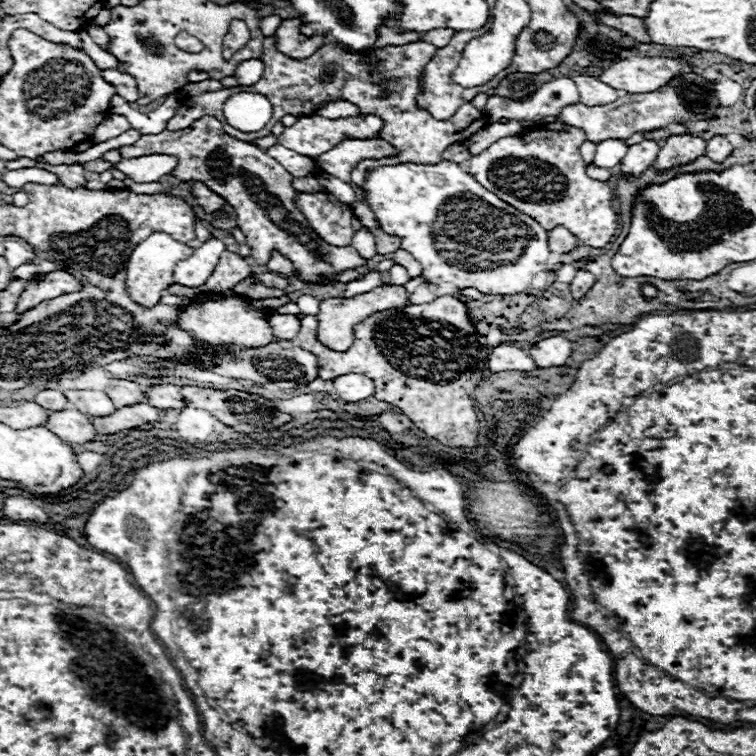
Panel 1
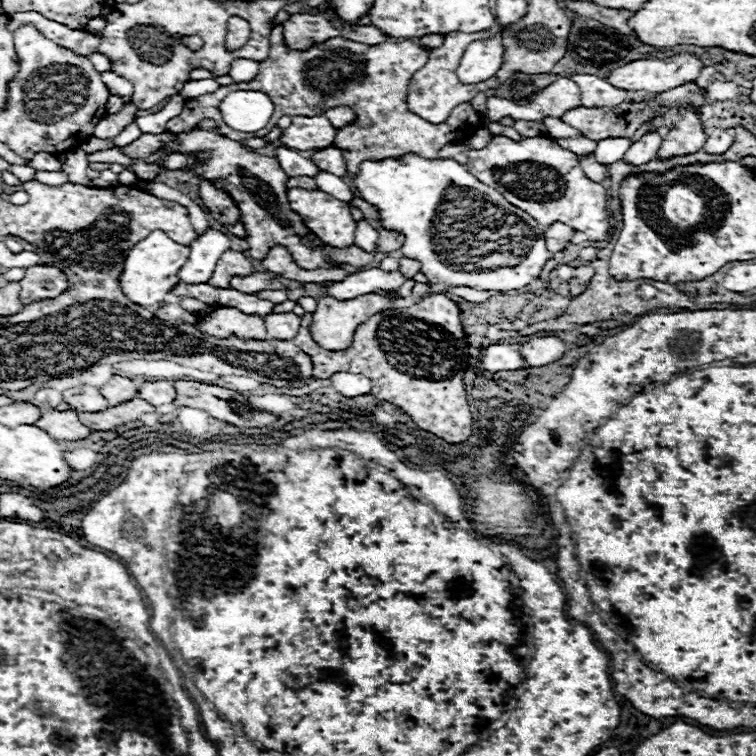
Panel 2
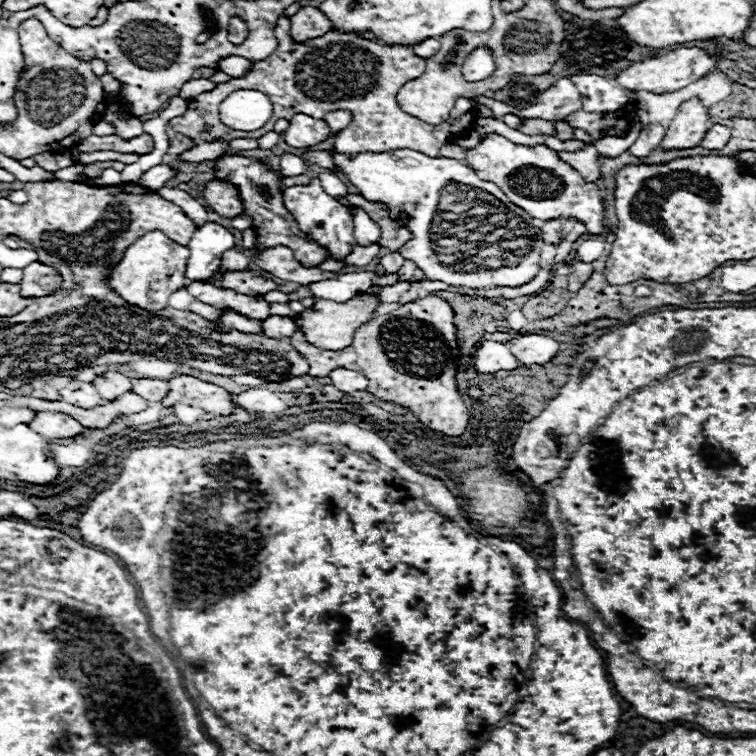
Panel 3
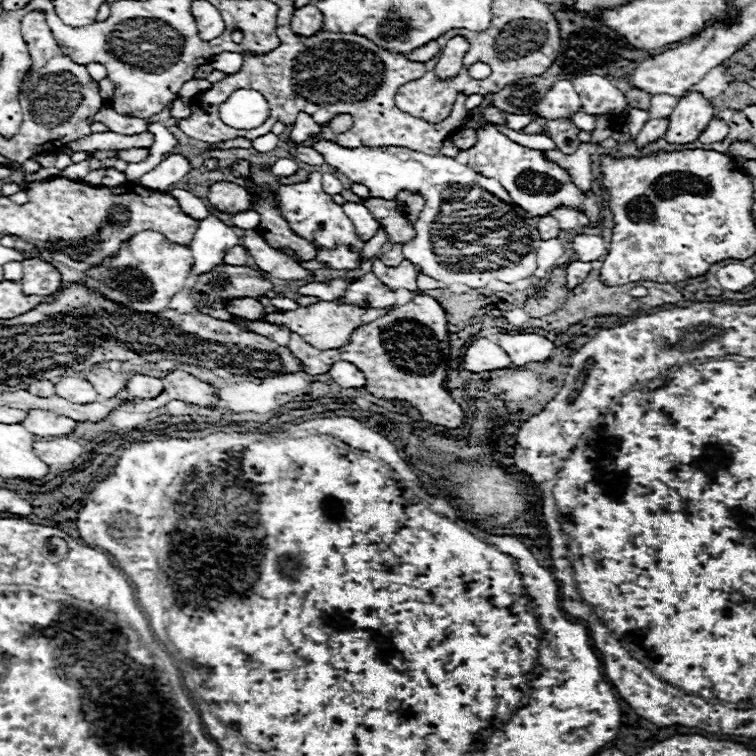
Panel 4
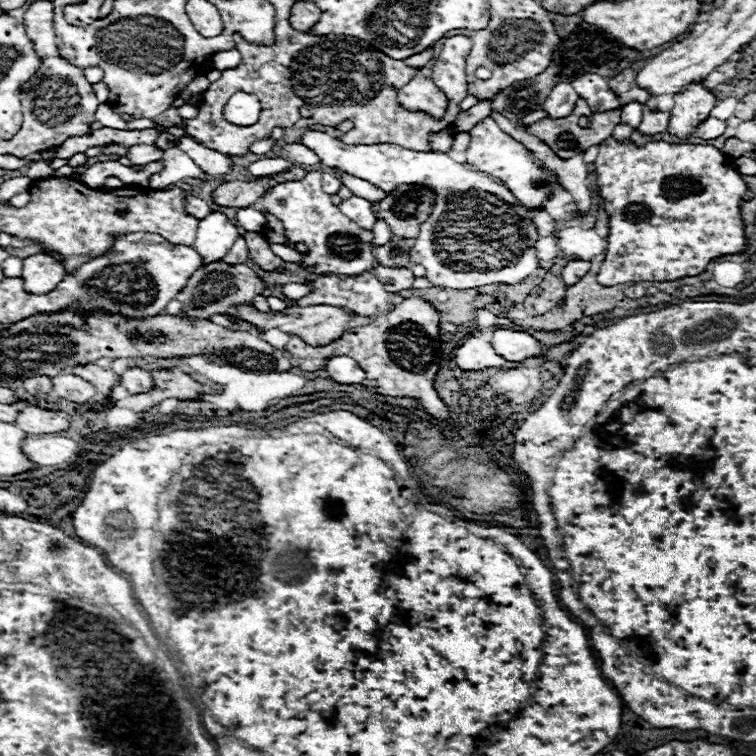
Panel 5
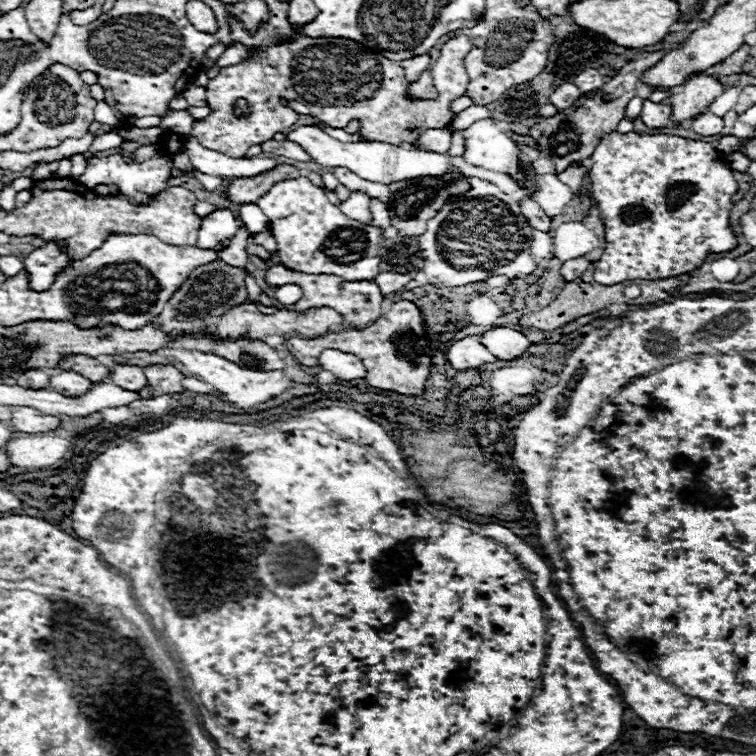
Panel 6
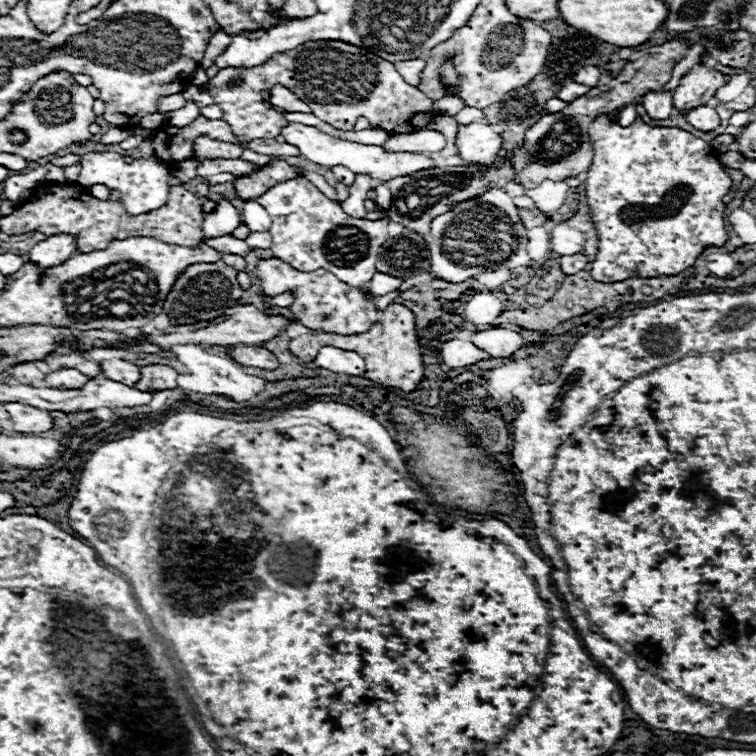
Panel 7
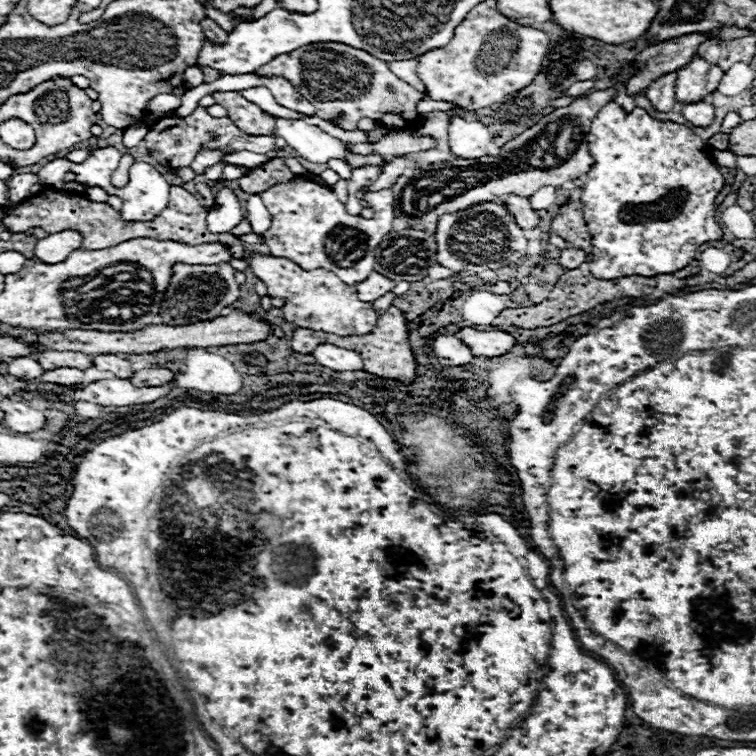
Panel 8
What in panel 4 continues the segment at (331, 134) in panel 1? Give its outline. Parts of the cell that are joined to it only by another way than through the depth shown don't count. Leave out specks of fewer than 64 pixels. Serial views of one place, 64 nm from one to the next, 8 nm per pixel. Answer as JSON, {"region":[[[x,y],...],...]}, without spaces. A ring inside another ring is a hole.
{"region":[[[300,112],[298,120],[296,120],[294,128],[292,128],[292,134],[290,134],[294,138],[294,142],[300,144],[300,142],[306,142],[306,140],[310,140],[310,138],[314,138],[318,134],[320,134],[320,126],[312,120],[312,116],[306,114],[306,112]]]}

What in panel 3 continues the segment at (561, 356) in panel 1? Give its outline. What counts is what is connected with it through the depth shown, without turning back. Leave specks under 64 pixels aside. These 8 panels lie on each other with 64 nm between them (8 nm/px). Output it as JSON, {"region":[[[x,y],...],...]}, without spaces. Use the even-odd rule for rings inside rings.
{"region":[[[520,334],[518,338],[510,338],[506,346],[522,366],[546,364],[560,350],[560,344],[554,338],[540,334]]]}

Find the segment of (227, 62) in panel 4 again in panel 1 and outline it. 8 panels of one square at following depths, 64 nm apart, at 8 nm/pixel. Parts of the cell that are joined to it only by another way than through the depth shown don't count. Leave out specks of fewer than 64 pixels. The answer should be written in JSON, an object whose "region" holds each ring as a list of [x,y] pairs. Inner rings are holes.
{"region":[[[244,60],[240,62],[240,66],[234,72],[236,80],[246,86],[246,84],[254,84],[260,76],[262,76],[262,62],[260,60]]]}

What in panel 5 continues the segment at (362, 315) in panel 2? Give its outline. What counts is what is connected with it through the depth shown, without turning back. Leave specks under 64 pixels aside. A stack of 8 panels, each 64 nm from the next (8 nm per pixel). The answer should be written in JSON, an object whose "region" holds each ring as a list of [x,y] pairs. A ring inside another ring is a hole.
{"region":[[[242,304],[232,312],[232,316],[238,320],[244,320],[244,322],[250,322],[252,326],[256,326],[258,332],[266,332],[270,328],[276,328],[276,330],[282,330],[288,334],[296,334],[296,336],[304,338],[308,344],[328,344],[328,342],[340,338],[342,332],[348,330],[348,322],[354,318],[354,314],[350,314],[342,308],[336,308],[336,306],[326,306],[326,304],[306,306],[306,308],[292,306],[292,308],[286,308],[282,312],[260,312],[252,304]]]}

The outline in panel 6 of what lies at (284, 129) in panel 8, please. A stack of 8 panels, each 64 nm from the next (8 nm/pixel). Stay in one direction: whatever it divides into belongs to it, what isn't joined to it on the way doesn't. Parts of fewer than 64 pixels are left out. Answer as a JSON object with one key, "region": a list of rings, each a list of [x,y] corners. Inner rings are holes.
{"region":[[[298,126],[294,130],[290,130],[286,134],[286,140],[296,142],[298,146],[304,148],[304,152],[308,152],[312,156],[314,162],[318,162],[320,166],[346,166],[350,172],[354,172],[356,176],[370,180],[370,182],[380,182],[380,184],[390,184],[394,180],[410,180],[410,178],[418,178],[418,176],[440,176],[446,170],[454,168],[446,162],[444,154],[436,154],[436,152],[426,152],[426,150],[406,150],[400,146],[392,146],[386,142],[340,142],[330,138],[326,132],[318,130],[316,126]]]}

